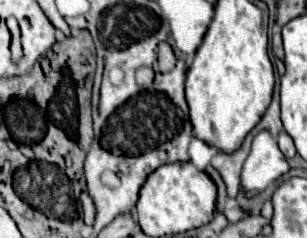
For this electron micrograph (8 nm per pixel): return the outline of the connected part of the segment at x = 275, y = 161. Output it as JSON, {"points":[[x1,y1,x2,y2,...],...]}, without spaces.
{"points":[[261,130,253,138,251,152,243,166,241,184,247,196,253,196,265,190,273,180,277,180,287,170,289,164,277,146,277,140,271,136,269,130]]}

